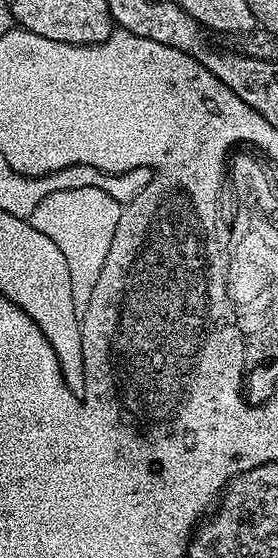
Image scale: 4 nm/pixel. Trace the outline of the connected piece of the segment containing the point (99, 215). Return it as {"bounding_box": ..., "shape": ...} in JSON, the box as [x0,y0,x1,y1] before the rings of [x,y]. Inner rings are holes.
{"bounding_box":[33,188,123,312],"shape":[[[95,188],[65,190],[62,194],[41,198],[33,204],[35,226],[39,230],[47,232],[49,238],[58,241],[61,252],[65,252],[65,259],[69,262],[71,276],[73,276],[73,292],[75,292],[77,312],[83,312],[83,308],[85,308],[89,290],[95,282],[97,270],[99,270],[103,256],[107,252],[111,232],[113,232],[113,228],[119,228],[121,218],[123,218],[123,208],[117,210],[115,202],[109,196],[105,196],[101,190],[95,190]],[[87,242],[93,242],[93,244],[87,244]],[[91,254],[95,256],[93,262],[89,262]]]}

